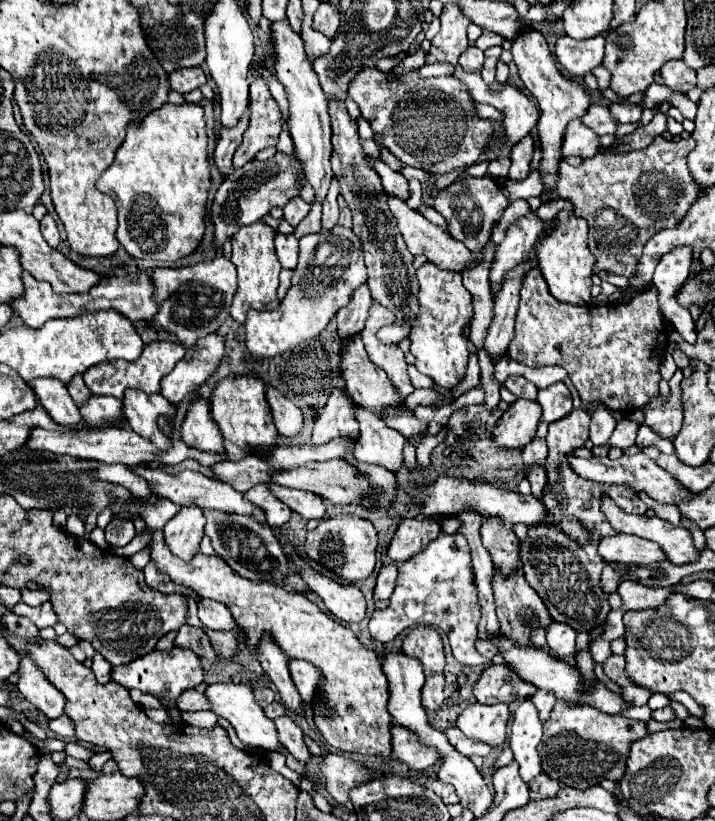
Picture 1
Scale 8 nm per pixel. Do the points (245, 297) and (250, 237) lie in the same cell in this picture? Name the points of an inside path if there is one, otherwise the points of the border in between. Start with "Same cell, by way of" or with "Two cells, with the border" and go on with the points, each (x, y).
Same cell, by way of (254, 269)

